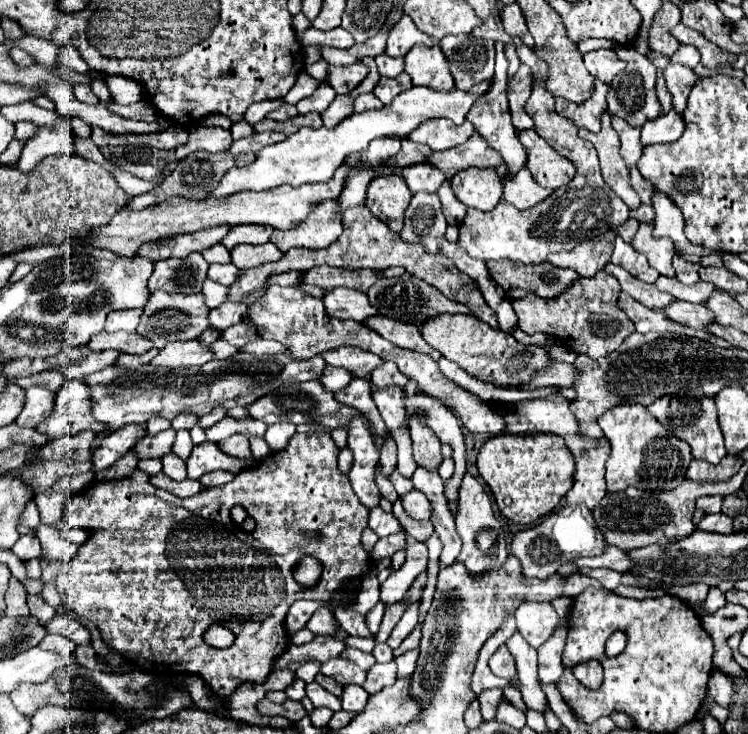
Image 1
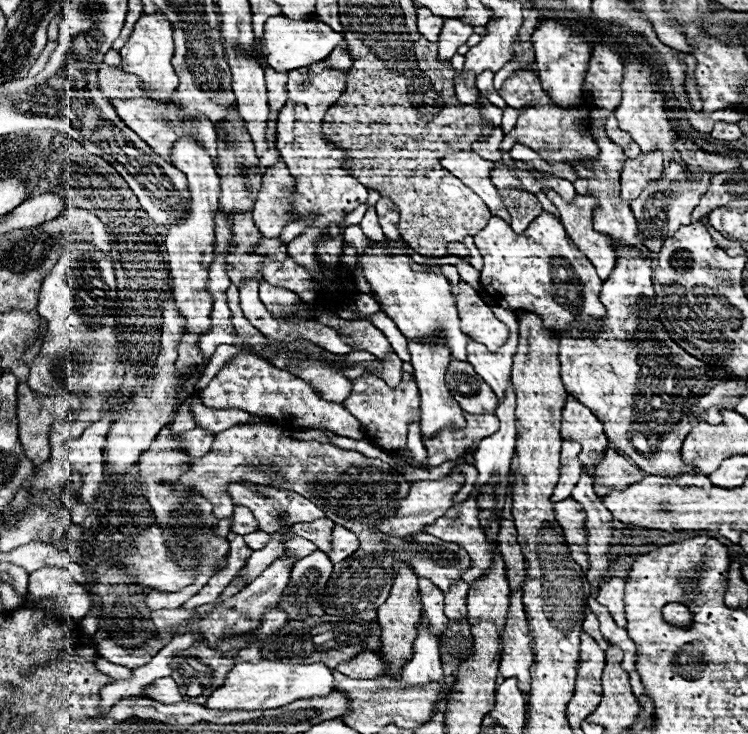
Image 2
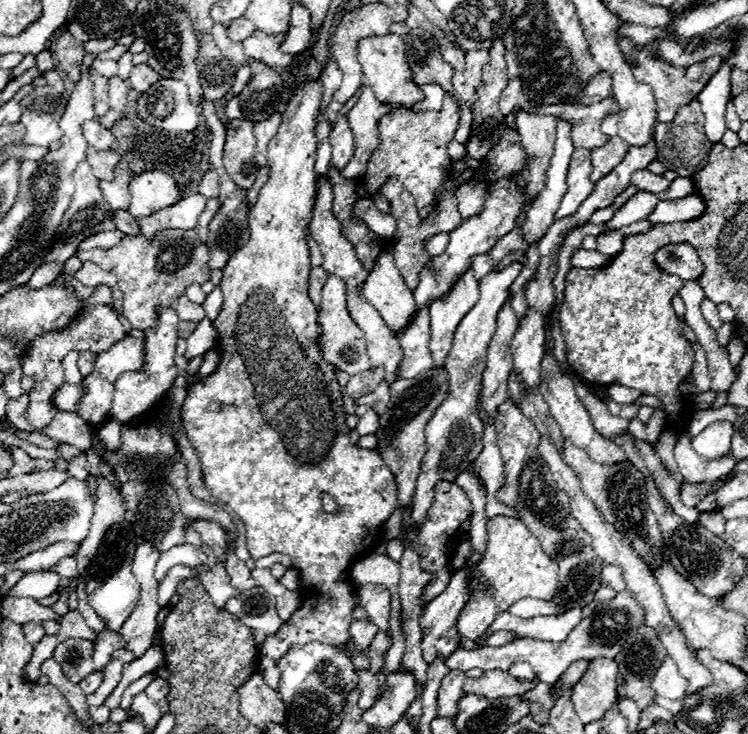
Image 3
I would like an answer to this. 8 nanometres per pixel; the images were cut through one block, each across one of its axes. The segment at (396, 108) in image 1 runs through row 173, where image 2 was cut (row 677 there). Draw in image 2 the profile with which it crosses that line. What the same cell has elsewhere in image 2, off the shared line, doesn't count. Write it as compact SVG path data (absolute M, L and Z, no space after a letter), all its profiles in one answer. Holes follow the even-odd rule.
M258 660L256 664L236 664L226 676L222 688L208 696L206 708L210 710L268 710L282 708L294 700L328 696L334 688L332 670L322 664L288 664L286 660Z

